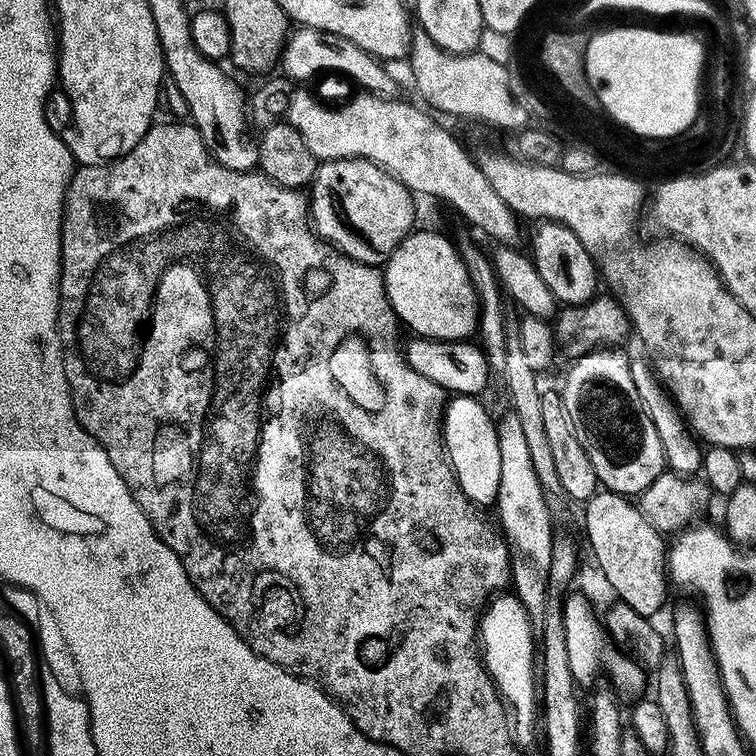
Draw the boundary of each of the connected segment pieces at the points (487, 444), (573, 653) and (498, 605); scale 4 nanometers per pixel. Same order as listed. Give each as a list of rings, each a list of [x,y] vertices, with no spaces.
[[[453,395],[447,401],[442,417],[444,450],[456,475],[458,486],[477,506],[495,505],[501,473],[497,421],[474,396]]]
[[[575,590],[569,591],[564,598],[564,614],[566,624],[567,657],[570,662],[570,672],[573,675],[576,684],[583,686],[583,684],[590,683],[591,680],[595,678],[596,671],[599,670],[601,664],[601,666],[608,671],[608,676],[612,679],[612,681],[610,681],[611,687],[615,689],[617,693],[623,694],[623,692],[625,692],[628,696],[633,695],[632,697],[640,694],[635,694],[635,692],[640,692],[644,688],[644,675],[646,675],[645,669],[637,664],[636,661],[632,659],[631,655],[625,654],[619,647],[613,646],[610,643],[601,617],[599,615],[595,616],[595,614],[592,613],[591,602],[588,601],[582,593],[575,592]]]
[[[511,593],[493,597],[483,609],[478,622],[480,656],[489,676],[495,682],[497,692],[508,705],[512,717],[513,739],[526,750],[532,745],[538,732],[534,722],[538,720],[538,684],[534,682],[534,656],[536,660],[536,632],[534,624],[519,599]]]

